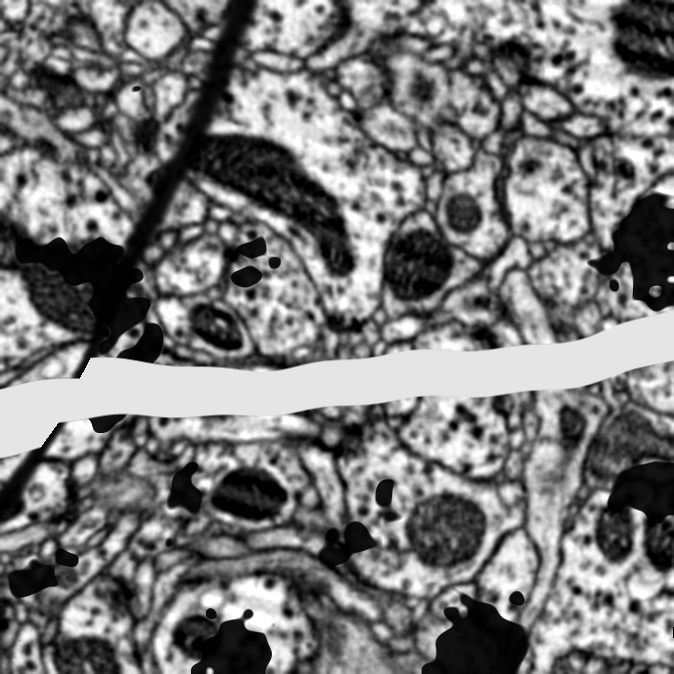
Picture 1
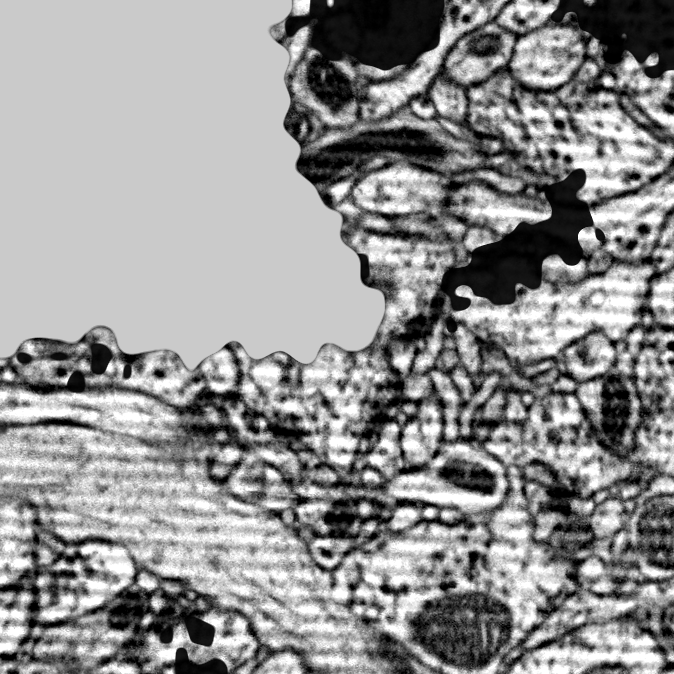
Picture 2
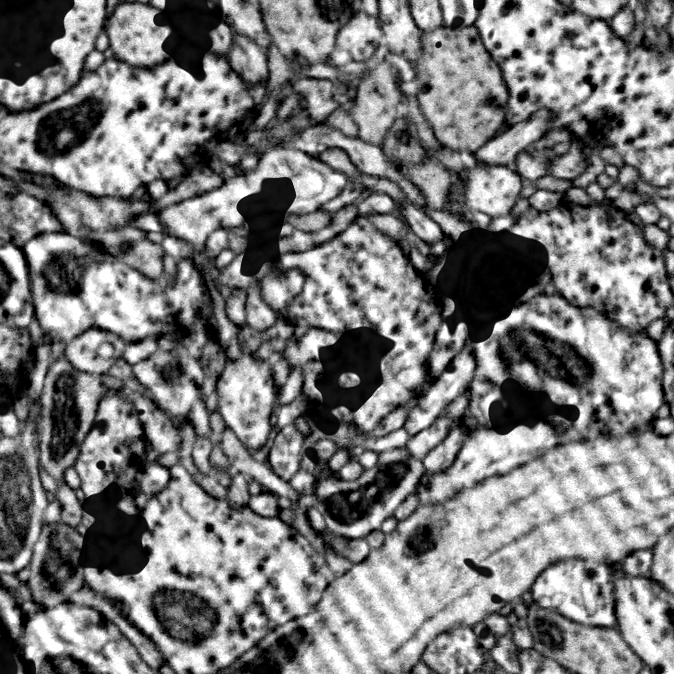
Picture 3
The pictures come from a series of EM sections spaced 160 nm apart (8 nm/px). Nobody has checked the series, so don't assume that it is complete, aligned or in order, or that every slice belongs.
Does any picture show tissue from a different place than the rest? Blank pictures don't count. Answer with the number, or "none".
none

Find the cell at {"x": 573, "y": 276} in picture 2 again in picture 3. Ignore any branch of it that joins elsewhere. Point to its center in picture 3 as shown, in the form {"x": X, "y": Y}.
{"x": 144, "y": 257}

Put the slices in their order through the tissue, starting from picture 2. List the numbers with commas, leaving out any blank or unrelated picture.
2, 3, 1

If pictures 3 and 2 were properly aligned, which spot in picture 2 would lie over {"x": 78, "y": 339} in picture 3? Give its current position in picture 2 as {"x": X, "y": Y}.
{"x": 607, "y": 353}

